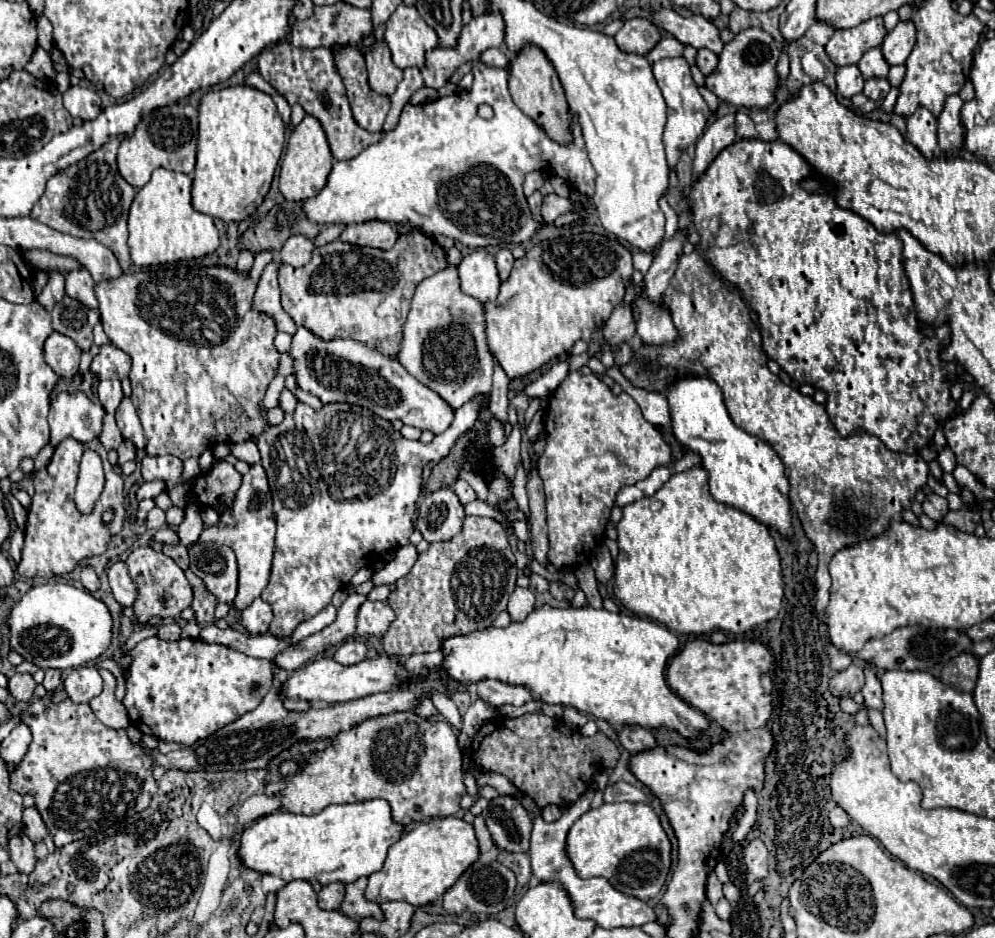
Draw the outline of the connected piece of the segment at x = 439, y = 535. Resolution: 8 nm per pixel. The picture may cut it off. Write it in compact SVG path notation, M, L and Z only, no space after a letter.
M439 489L425 495L417 513L417 529L429 543L447 541L461 531L463 505L451 489Z

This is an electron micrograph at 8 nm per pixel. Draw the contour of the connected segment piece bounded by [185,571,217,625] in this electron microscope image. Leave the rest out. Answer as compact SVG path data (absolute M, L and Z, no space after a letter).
M187 571L185 573L191 587L193 587L193 611L195 611L195 619L203 625L203 623L211 623L213 621L213 611L215 611L215 595L213 593L207 593L207 587L203 585L203 581L199 581L199 577L195 577L193 571Z

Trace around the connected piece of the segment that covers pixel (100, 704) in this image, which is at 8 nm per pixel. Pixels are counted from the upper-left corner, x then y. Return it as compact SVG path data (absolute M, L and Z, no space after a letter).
M99 669L99 673L105 681L105 689L99 697L91 699L89 705L103 725L107 725L111 729L125 729L129 725L129 717L127 717L123 703L119 699L115 699L115 677L107 669Z

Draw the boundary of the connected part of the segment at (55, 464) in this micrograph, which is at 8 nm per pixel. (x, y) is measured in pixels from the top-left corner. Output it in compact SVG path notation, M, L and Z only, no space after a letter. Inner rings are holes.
M63 439L55 447L55 453L53 453L49 465L35 473L35 495L33 495L33 503L29 507L23 559L17 565L17 573L25 579L51 579L57 575L71 573L77 565L81 565L89 557L103 555L107 551L111 537L123 529L123 523L127 517L123 499L125 499L123 477L107 461L107 449L99 441L83 445L75 439ZM85 449L97 451L99 457L103 459L103 467L105 467L105 489L103 489L99 501L95 503L93 511L87 515L79 513L79 509L73 503L79 463L81 463ZM105 509L115 511L115 519L111 525L101 523L101 515Z

